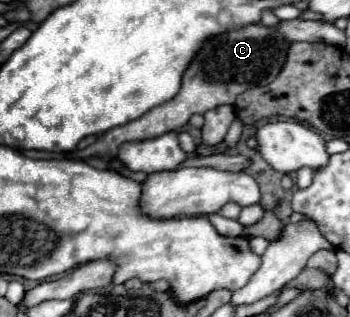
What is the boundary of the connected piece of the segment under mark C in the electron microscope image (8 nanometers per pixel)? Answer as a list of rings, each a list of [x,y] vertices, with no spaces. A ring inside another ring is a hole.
[[[249,24],[243,28],[229,30],[227,34],[211,36],[203,42],[199,52],[193,56],[191,64],[187,66],[183,74],[183,84],[181,90],[175,98],[169,102],[163,102],[149,112],[145,112],[141,118],[111,128],[107,130],[95,144],[83,148],[83,150],[73,150],[69,154],[65,152],[39,152],[39,150],[25,150],[23,154],[29,158],[73,158],[73,160],[87,160],[87,158],[99,158],[103,162],[111,162],[117,158],[119,146],[123,142],[139,142],[139,140],[151,140],[157,136],[163,136],[167,132],[175,132],[183,128],[193,114],[205,114],[207,110],[219,106],[219,104],[233,104],[237,94],[253,88],[253,70],[255,70],[255,86],[267,86],[275,80],[279,70],[283,68],[285,62],[285,50],[289,42],[283,40],[275,30],[269,30],[261,24]]]

